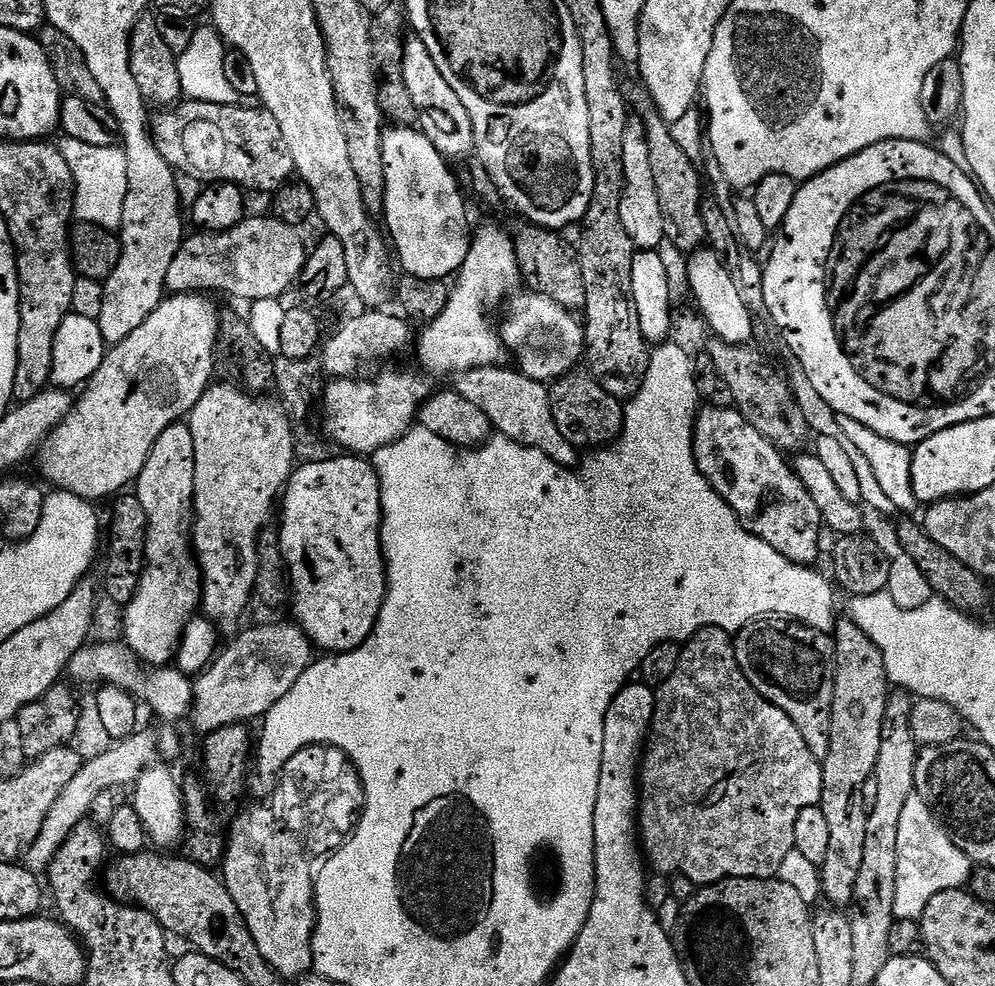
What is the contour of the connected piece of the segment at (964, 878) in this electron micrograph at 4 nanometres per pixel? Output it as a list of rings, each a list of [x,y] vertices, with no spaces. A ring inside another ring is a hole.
[[[918,795],[906,798],[906,806],[902,809],[902,823],[898,825],[898,890],[894,894],[894,910],[897,920],[919,921],[920,916],[930,906],[930,898],[934,894],[942,894],[942,890],[964,888],[969,883],[974,871],[974,865],[968,856],[948,836],[948,832],[941,826],[936,815],[922,802]]]

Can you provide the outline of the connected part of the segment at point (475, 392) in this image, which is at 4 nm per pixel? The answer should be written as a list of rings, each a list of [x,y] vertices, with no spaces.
[[[515,367],[471,368],[455,377],[454,391],[462,394],[473,406],[478,406],[486,418],[490,418],[493,429],[499,435],[510,438],[522,446],[542,450],[563,468],[575,469],[578,464],[578,449],[558,431],[558,422],[550,410],[549,385],[542,380],[526,378]]]

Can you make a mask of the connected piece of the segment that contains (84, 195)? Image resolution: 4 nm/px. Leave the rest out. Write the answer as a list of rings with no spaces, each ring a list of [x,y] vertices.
[[[67,138],[61,141],[58,147],[62,158],[66,158],[66,166],[70,166],[70,174],[76,187],[75,215],[85,224],[98,224],[109,230],[119,229],[124,199],[128,193],[128,167],[123,147],[86,146],[86,142]]]

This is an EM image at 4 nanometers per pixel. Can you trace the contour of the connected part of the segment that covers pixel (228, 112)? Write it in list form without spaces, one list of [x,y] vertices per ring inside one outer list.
[[[185,99],[183,102],[177,103],[175,106],[169,107],[167,110],[160,112],[151,117],[150,127],[152,129],[152,141],[158,146],[158,154],[162,154],[162,158],[166,158],[166,162],[181,177],[189,176],[192,180],[204,180],[205,185],[221,183],[221,184],[239,184],[241,188],[252,192],[268,192],[267,194],[275,194],[289,183],[288,179],[293,179],[296,167],[294,166],[294,158],[290,154],[290,146],[286,146],[286,138],[282,138],[282,126],[278,126],[278,122],[274,122],[274,114],[270,114],[267,108],[263,106],[255,106],[256,108],[244,108],[240,104],[215,104],[214,102],[202,102],[201,100]]]

